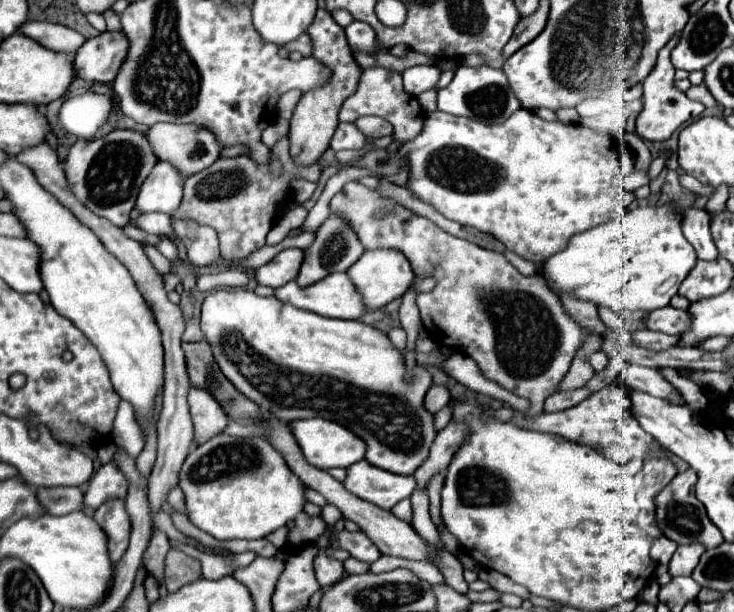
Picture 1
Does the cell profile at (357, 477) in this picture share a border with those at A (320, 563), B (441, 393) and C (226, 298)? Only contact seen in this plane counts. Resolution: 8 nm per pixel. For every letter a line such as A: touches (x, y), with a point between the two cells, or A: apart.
A: apart
B: apart
C: touches (386, 469)

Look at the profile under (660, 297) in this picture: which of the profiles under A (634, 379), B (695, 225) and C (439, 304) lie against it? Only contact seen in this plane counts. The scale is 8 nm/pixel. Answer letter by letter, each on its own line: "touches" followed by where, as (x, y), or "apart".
A: apart
B: touches (687, 238)
C: touches (545, 281)

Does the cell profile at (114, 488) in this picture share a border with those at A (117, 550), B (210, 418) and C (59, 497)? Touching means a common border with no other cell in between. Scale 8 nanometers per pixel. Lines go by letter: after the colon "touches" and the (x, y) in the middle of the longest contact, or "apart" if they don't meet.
A: touches (107, 501)
B: apart
C: touches (84, 502)

